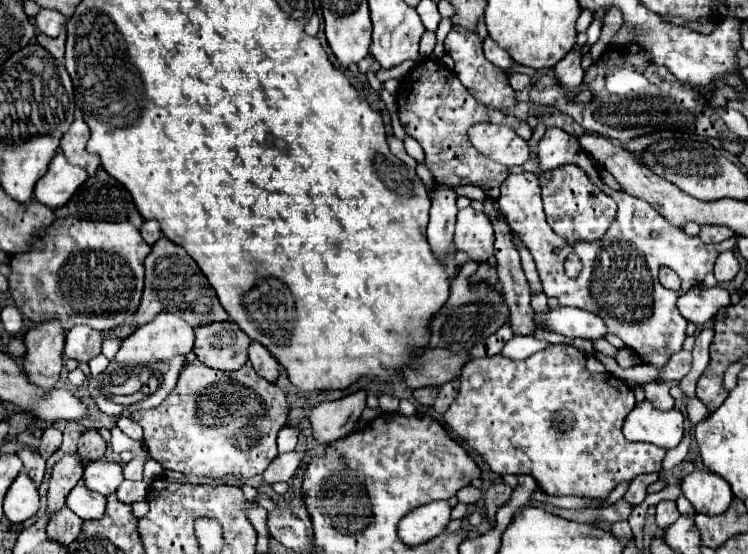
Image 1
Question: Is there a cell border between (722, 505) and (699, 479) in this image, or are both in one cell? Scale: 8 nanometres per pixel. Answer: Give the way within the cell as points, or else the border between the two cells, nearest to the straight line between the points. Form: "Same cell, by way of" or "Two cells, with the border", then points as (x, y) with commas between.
Same cell, by way of (710, 506), (703, 493)

